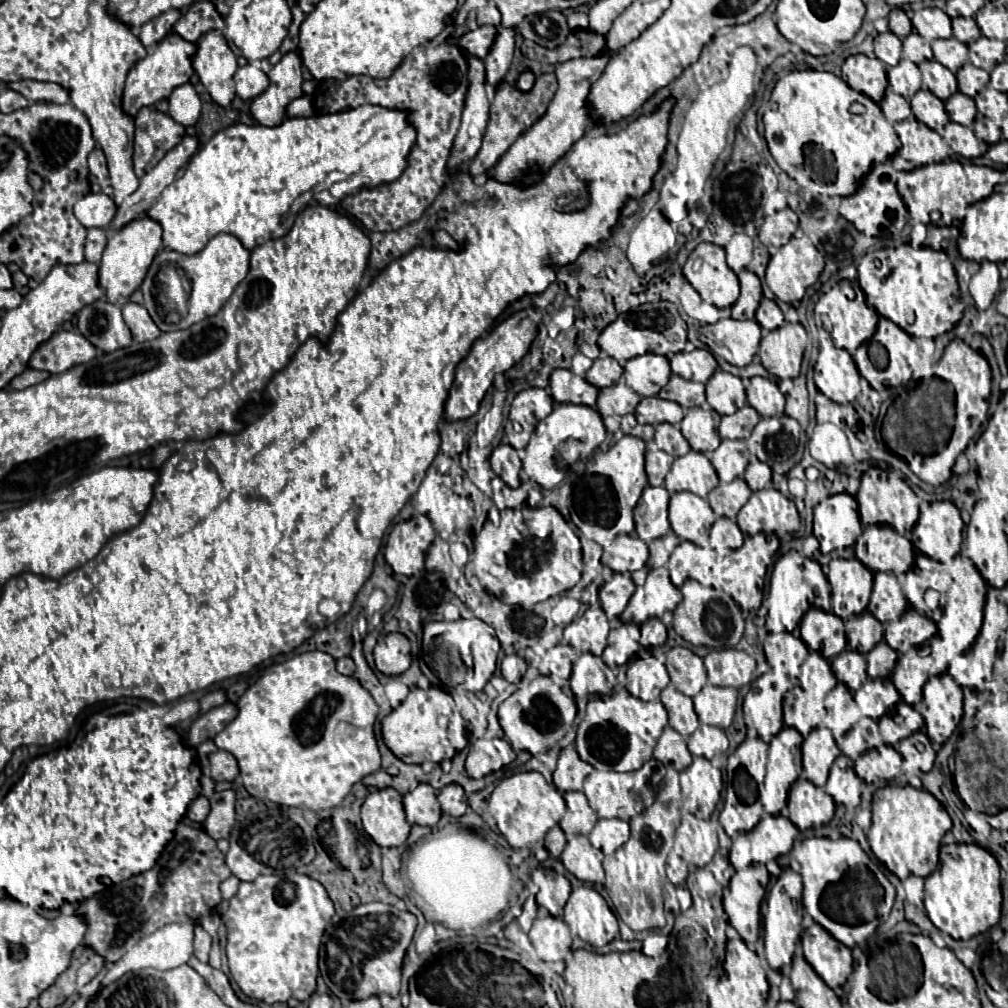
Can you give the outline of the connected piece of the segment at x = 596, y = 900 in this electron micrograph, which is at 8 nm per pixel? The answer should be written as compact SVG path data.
M579 886L571 892L565 904L563 920L571 934L579 936L583 942L595 948L609 944L619 932L617 918L609 904L589 886Z

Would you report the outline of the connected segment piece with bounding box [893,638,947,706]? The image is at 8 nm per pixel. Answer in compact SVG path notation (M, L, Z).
M933 638L929 656L921 656L917 648L911 648L903 656L899 656L897 666L895 666L895 674L893 674L893 682L899 690L899 694L903 696L903 700L907 704L915 706L923 698L921 688L923 688L925 680L929 676L943 674L945 668L947 668L947 660L943 656L939 638Z

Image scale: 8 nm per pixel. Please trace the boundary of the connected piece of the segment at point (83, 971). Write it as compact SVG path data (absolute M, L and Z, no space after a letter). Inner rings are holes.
M91 952L91 954L89 954L89 960L77 970L77 986L81 988L81 986L89 984L89 982L101 972L103 966L105 966L105 964L103 964L103 958Z

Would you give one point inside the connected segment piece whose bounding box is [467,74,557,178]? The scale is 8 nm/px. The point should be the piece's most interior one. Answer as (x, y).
(512, 113)

